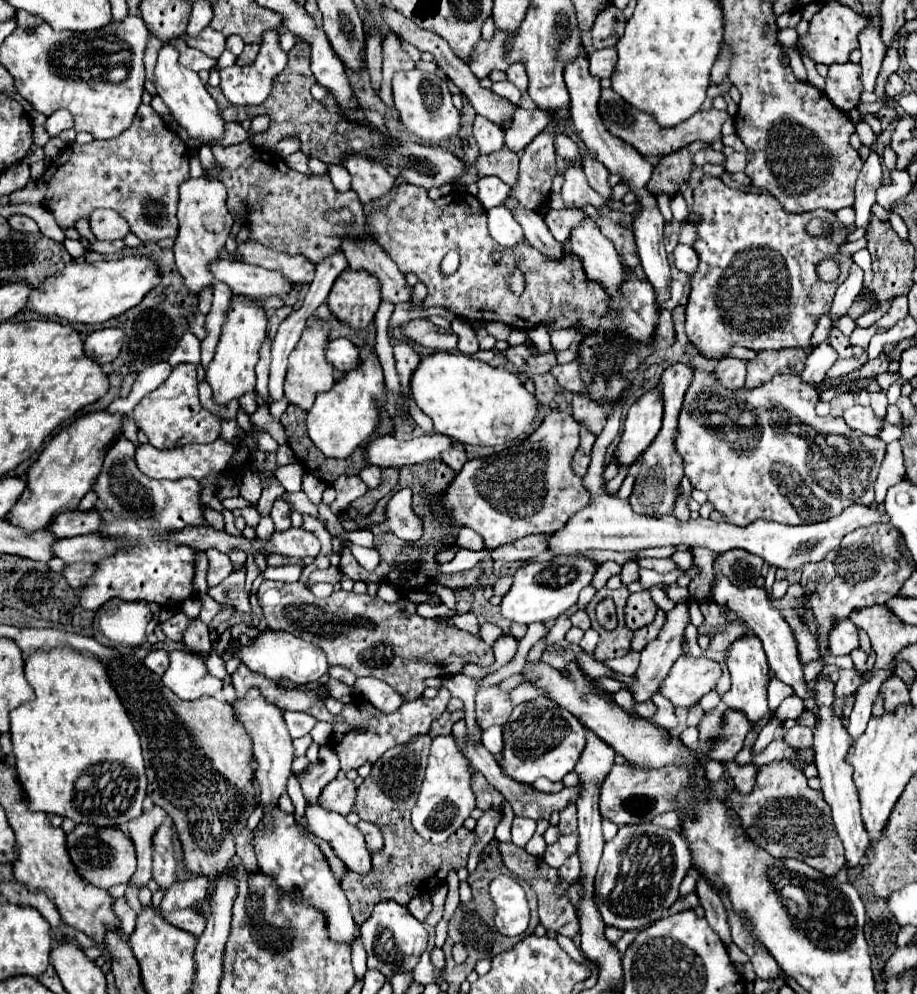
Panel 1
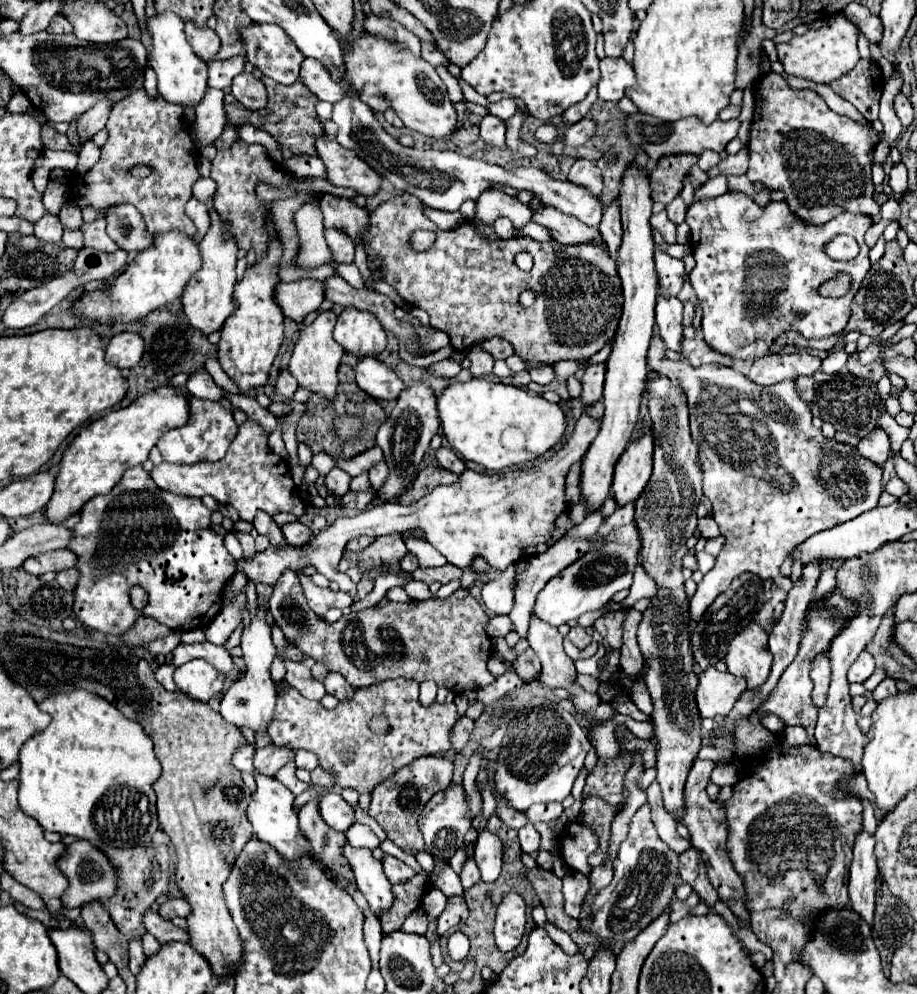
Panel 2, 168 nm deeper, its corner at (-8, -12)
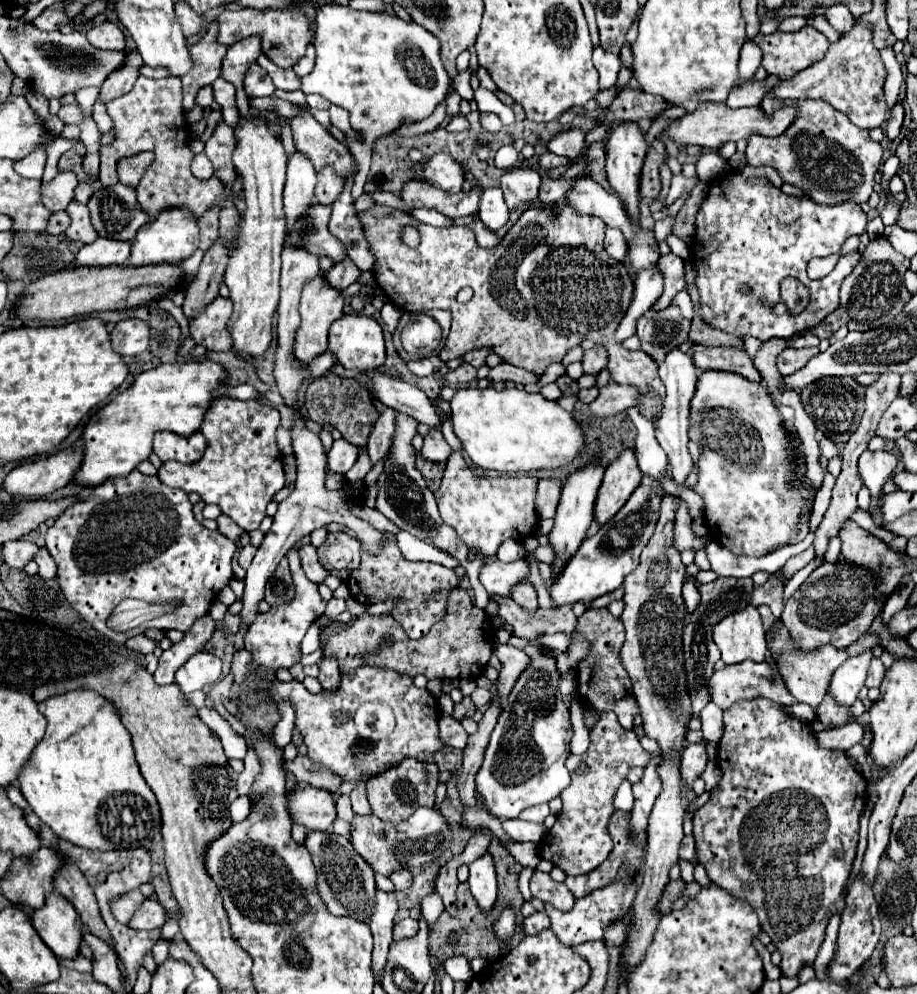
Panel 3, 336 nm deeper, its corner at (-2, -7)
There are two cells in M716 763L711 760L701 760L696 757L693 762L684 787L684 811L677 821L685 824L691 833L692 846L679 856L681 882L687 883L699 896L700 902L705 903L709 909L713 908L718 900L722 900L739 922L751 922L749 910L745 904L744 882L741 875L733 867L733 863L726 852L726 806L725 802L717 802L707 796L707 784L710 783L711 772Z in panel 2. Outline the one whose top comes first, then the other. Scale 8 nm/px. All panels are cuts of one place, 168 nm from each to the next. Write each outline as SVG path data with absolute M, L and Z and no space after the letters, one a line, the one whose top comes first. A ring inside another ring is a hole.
M696 757L693 762L684 787L684 811L679 815L677 821L685 824L691 833L692 846L701 852L702 860L708 868L709 883L717 890L720 900L731 908L739 922L749 924L751 922L749 910L745 904L744 882L741 875L733 867L733 863L726 852L726 806L725 802L717 802L707 796L707 784L710 783L711 772L716 763L711 760L701 760Z
M691 847L679 856L681 882L687 883L699 896L700 902L709 909L720 900L717 890L709 883L708 868L702 860L701 852Z

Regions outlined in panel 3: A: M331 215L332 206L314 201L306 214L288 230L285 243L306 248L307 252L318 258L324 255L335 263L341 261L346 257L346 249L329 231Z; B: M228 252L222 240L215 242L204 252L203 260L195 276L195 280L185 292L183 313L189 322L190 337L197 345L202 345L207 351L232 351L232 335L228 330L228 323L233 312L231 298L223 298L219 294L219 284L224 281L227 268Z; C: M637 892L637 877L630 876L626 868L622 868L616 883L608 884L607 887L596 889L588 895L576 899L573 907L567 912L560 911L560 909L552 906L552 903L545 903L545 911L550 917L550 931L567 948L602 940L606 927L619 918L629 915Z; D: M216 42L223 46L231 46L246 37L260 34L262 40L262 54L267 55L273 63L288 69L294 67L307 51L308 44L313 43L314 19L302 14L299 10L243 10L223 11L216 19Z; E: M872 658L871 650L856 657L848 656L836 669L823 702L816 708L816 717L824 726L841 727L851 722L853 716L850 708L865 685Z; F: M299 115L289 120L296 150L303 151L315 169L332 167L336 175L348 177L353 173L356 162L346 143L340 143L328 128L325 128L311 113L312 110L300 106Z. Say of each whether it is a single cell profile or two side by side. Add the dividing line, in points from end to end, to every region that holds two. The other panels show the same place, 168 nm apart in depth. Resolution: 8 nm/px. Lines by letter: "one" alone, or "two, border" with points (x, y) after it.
A: one
B: two, border (220, 296), (217, 296), (190, 322)
C: one
D: one
E: two, border (828, 692), (839, 704), (849, 708)
F: one

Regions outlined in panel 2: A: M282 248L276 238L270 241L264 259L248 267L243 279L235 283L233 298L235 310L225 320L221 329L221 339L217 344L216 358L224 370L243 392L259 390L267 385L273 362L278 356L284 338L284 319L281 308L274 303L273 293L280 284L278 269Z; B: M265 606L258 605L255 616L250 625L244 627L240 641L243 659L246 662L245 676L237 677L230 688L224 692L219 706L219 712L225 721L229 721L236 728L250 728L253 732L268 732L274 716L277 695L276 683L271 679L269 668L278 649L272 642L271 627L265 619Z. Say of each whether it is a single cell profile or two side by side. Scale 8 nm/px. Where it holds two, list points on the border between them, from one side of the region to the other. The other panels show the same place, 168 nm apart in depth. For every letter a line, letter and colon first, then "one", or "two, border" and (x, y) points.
A: one
B: one

